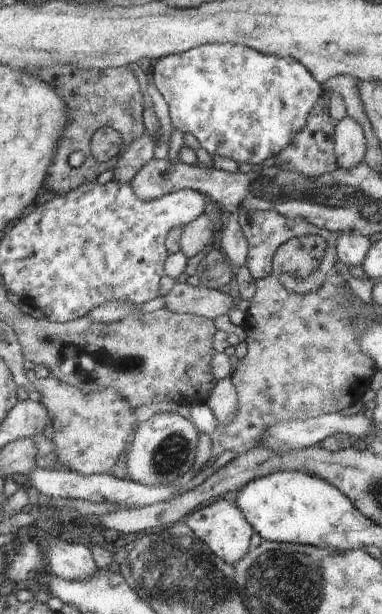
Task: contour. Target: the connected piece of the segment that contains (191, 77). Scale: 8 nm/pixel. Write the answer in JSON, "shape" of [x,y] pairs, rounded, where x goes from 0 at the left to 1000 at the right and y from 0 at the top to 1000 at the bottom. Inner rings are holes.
{"shape":[[[539,70],[479,86],[435,90],[401,101],[398,116],[390,122],[393,134],[406,137],[414,150],[424,153],[429,163],[440,168],[453,208],[482,218],[497,215],[518,228],[524,238],[537,241],[539,248],[547,248],[550,252],[571,251],[586,254],[586,257],[607,257],[623,267],[631,264],[660,269],[681,267],[696,257],[723,254],[749,236],[762,233],[764,223],[772,223],[772,218],[785,210],[793,210],[804,192],[812,191],[814,179],[825,176],[825,169],[835,164],[835,160],[853,155],[846,140],[806,117],[806,112],[788,101],[780,101],[764,93],[704,90],[628,70]]]}

